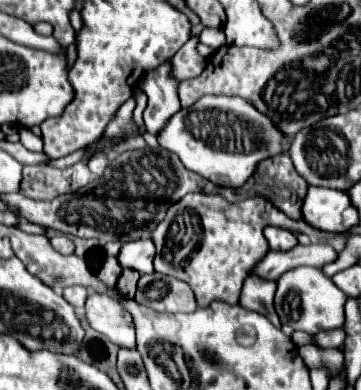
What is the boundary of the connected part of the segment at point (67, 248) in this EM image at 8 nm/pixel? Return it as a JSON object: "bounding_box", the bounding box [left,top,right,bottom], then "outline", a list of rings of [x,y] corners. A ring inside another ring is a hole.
{"bounding_box":[51,236,75,254],"outline":[[[55,236],[55,238],[51,238],[51,246],[57,252],[61,252],[61,254],[73,254],[75,252],[75,244],[67,236]]]}

